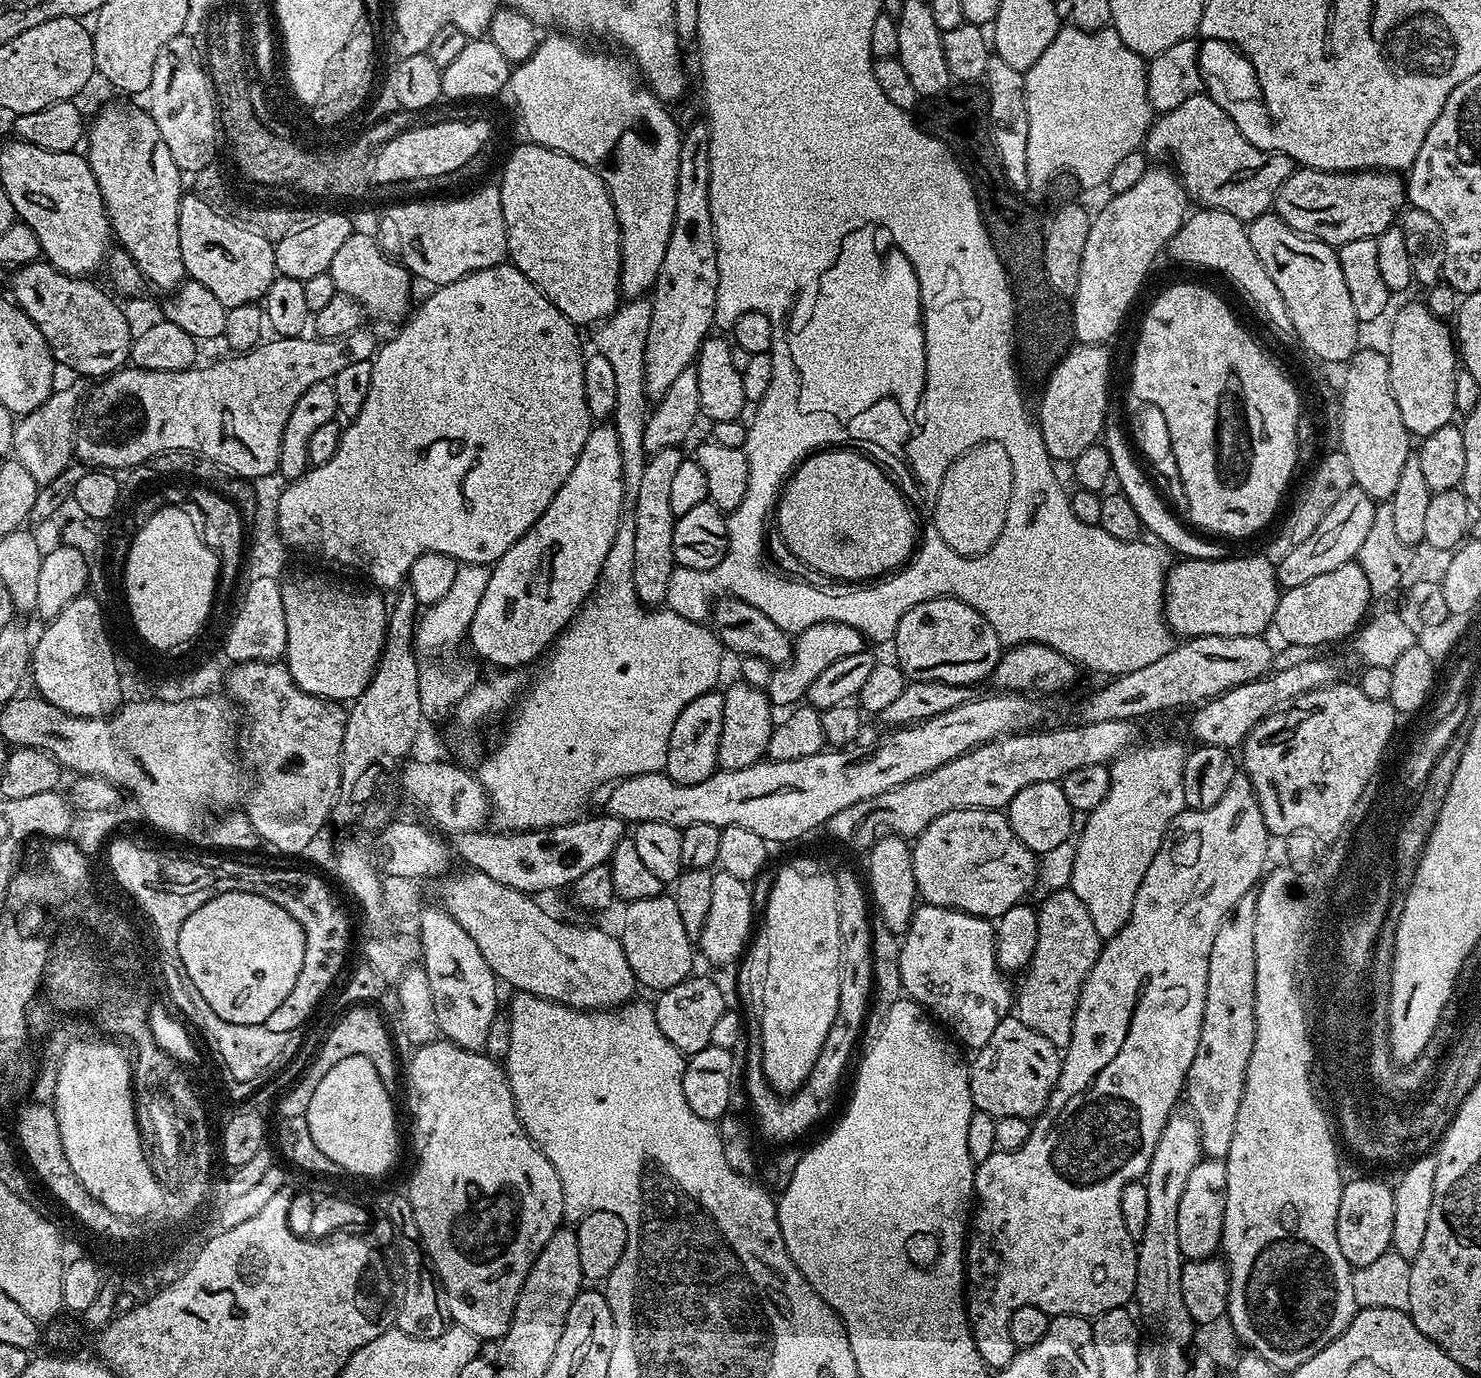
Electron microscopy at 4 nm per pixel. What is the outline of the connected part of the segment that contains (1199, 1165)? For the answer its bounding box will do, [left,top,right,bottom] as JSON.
[1178,1158,1227,1261]

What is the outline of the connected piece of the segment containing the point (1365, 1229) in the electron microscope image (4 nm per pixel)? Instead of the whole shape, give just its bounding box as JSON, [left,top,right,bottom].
[1338,1178,1394,1269]

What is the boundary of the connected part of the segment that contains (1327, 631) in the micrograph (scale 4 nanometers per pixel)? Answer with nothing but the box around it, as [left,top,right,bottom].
[1272,562,1373,648]

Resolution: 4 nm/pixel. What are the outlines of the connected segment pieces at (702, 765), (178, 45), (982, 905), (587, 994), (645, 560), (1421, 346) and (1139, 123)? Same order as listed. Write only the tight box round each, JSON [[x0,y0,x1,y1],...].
[[664,690,723,784],[146,34,222,174],[911,808,1038,921],[436,870,638,1010],[630,447,686,606],[1386,302,1458,438],[1024,25,1154,184]]

